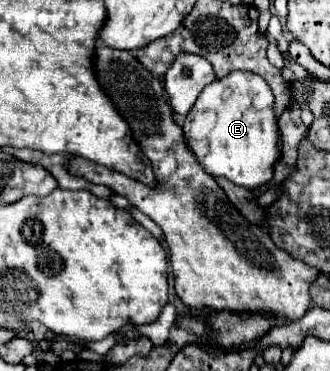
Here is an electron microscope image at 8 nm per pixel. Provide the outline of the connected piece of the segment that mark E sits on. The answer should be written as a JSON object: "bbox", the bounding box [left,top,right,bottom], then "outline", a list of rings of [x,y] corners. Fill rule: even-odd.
{"bbox":[182,70,278,190],"outline":[[[234,70],[208,84],[186,116],[182,130],[208,174],[224,176],[248,190],[272,180],[272,164],[278,160],[274,96],[262,76]]]}

